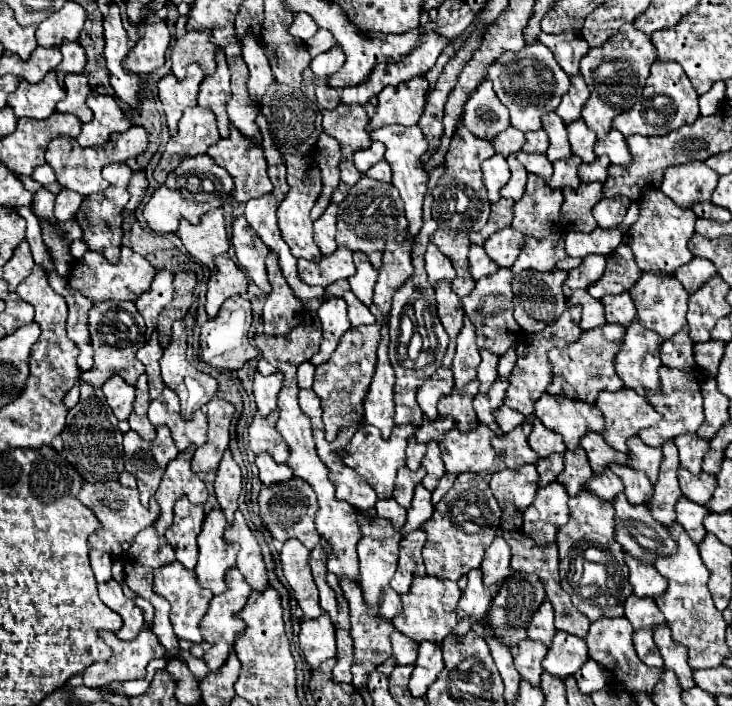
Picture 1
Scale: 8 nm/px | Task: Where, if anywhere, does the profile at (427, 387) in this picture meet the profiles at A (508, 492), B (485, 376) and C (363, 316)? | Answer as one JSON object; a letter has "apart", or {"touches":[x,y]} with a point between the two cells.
{"A":"apart","B":"apart","C":"apart"}

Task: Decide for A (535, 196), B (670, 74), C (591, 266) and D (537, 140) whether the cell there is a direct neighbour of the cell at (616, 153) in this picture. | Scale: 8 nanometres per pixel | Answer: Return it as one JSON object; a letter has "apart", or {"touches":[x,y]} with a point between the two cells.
{"A":"apart","B":{"touches":[619,132]},"C":"apart","D":"apart"}

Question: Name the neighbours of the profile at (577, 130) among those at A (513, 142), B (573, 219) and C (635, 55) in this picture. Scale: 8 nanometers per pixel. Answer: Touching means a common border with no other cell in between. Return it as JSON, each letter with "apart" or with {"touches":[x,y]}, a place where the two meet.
{"A":"apart","B":"apart","C":{"touches":[589,128]}}

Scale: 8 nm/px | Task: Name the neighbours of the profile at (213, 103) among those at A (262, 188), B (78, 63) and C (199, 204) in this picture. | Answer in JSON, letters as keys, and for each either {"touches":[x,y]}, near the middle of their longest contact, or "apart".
{"A":{"touches":[229,134]},"B":"apart","C":"apart"}

